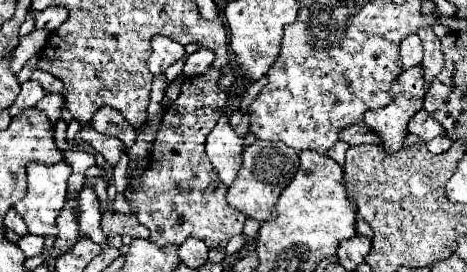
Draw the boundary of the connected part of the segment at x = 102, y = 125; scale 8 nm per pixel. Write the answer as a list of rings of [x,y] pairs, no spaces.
[[[100,110],[94,114],[92,128],[106,134],[106,136],[118,136],[126,148],[130,148],[136,140],[136,130],[118,114],[118,110]]]

